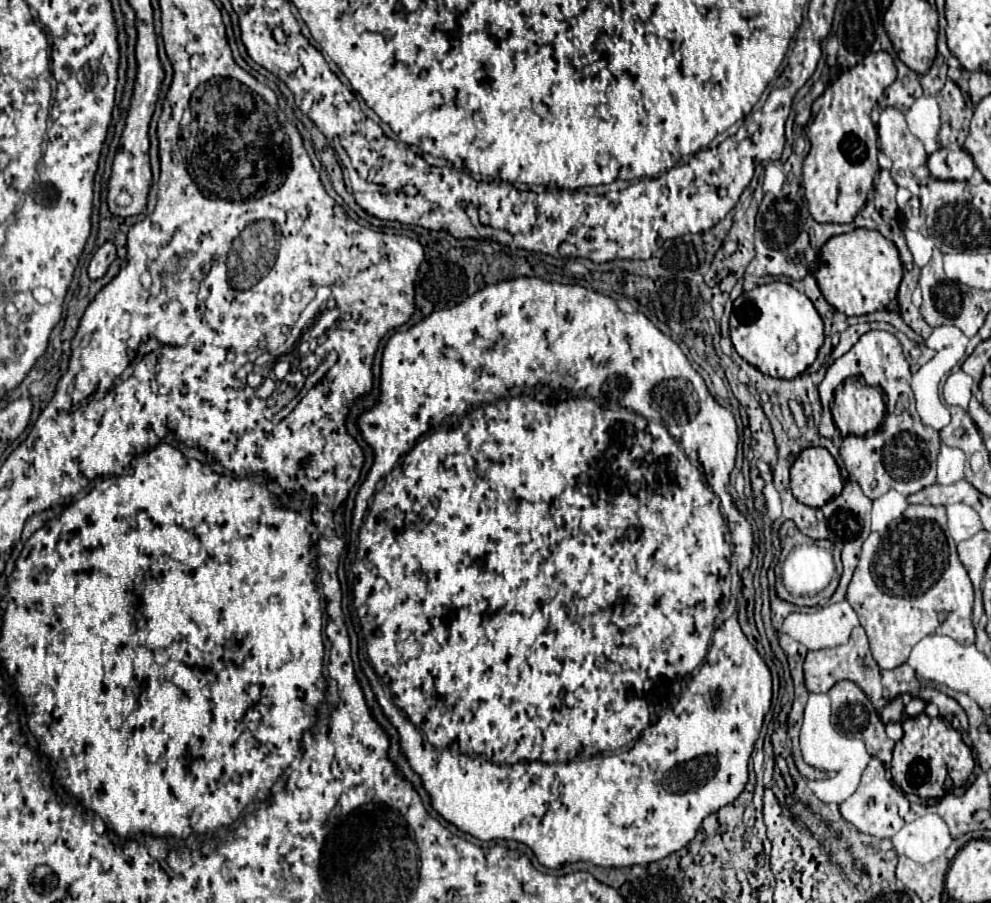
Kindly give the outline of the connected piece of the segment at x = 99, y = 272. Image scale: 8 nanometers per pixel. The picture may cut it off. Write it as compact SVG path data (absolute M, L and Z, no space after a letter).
M106 241L96 253L94 253L94 257L92 257L92 261L90 261L90 267L88 267L88 277L94 281L94 279L102 279L104 275L106 275L106 271L108 271L108 267L110 267L110 263L114 261L114 257L116 257L116 247L110 243L110 241Z

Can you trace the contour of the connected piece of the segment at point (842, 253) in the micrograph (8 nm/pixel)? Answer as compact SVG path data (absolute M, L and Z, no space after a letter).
M854 229L850 233L832 237L822 247L814 277L822 295L834 309L846 313L848 317L858 317L886 309L888 303L898 295L902 273L904 267L892 241L882 237L878 231Z

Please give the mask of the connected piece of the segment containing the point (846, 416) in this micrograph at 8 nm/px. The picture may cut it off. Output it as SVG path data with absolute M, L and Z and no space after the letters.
M862 379L844 381L834 391L832 417L842 437L864 437L874 433L886 413L884 393L880 387L866 385Z

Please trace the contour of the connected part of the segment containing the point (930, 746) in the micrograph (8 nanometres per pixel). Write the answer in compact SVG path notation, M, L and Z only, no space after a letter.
M926 713L918 717L904 719L904 737L894 747L894 759L890 765L892 781L906 793L916 795L920 799L942 799L946 793L962 787L972 769L974 769L974 755L970 747L962 741L962 735L948 725L942 717L930 719Z

